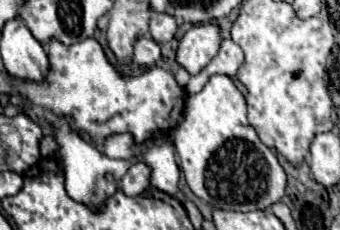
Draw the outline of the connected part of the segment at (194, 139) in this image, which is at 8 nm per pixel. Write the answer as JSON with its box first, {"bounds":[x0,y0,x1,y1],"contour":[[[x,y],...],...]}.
{"bounds":[174,74,286,210],"contour":[[[214,74],[206,86],[186,102],[184,116],[174,130],[178,166],[190,190],[214,208],[222,210],[266,210],[282,200],[286,174],[276,154],[266,148],[246,118],[246,98],[230,76]]]}

